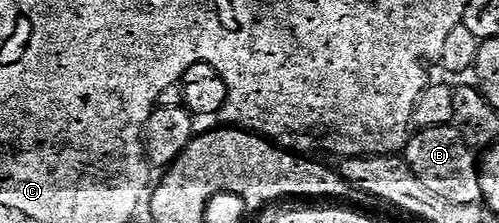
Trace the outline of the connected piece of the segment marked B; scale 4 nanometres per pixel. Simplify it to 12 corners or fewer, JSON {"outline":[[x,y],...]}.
{"outline":[[455,125],[416,130],[406,157],[442,200],[483,203],[473,147]]}

